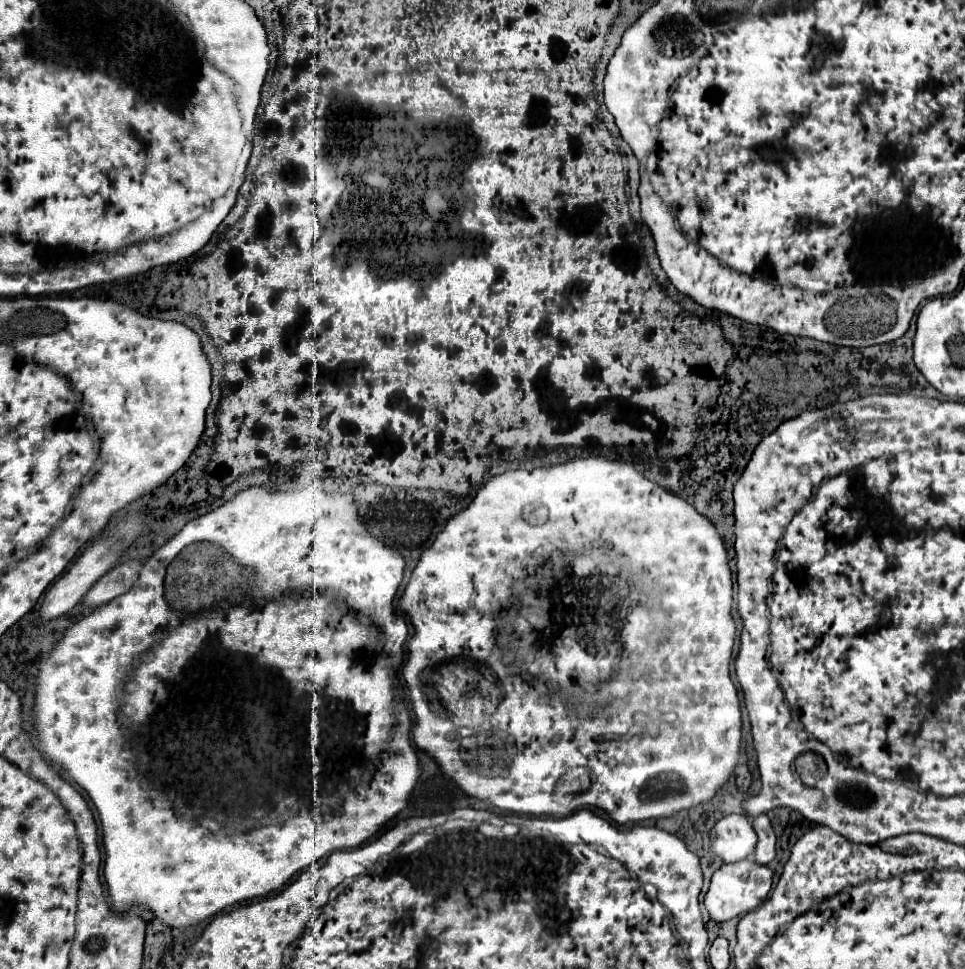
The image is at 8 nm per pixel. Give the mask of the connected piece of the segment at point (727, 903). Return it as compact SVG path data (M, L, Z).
M752 859L726 863L712 875L712 883L704 897L704 903L714 921L728 921L736 915L748 913L754 907L758 907L766 899L770 887L772 887L772 869L768 869L766 865L758 865Z

